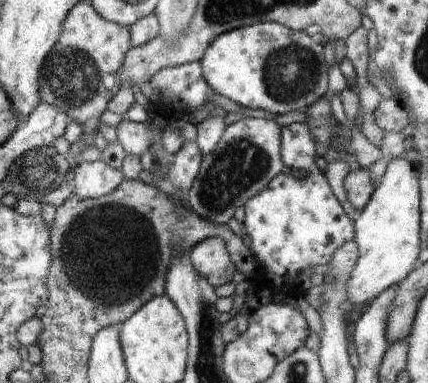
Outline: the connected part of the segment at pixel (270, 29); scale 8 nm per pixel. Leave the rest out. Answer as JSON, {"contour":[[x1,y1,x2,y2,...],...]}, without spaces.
{"contour":[[276,22,257,23,215,37,199,63,205,82,215,94,243,107,261,108,273,115,276,113,281,116,289,111,301,112,321,97,328,96,331,67,324,59,324,46,315,43,305,30,293,31]]}

